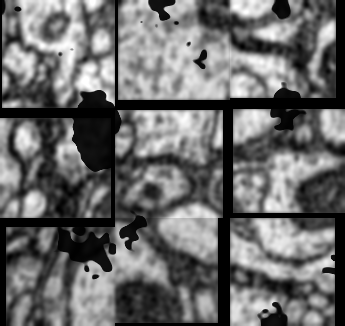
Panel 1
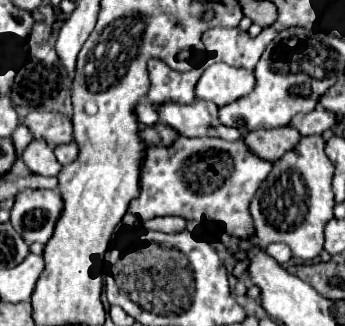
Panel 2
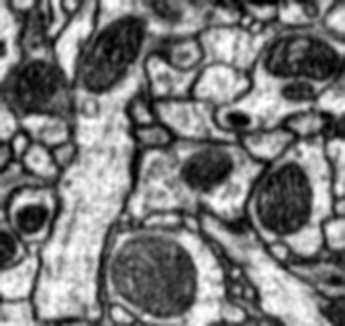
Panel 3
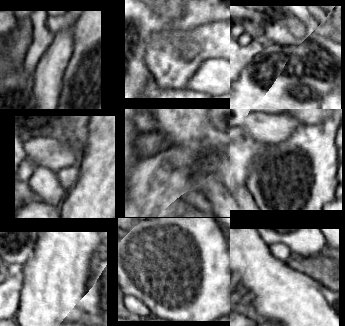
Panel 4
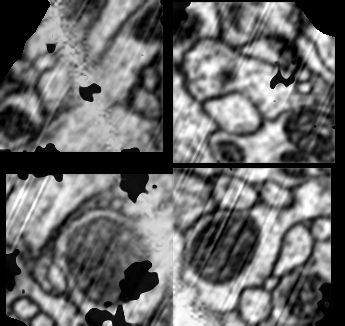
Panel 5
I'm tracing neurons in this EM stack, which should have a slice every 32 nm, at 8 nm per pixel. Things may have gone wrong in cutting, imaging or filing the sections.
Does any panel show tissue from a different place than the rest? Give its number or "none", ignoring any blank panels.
1

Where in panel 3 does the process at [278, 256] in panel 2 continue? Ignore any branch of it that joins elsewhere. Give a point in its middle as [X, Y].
[280, 252]

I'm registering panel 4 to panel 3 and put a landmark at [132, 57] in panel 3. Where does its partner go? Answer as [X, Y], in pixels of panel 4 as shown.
[134, 54]

